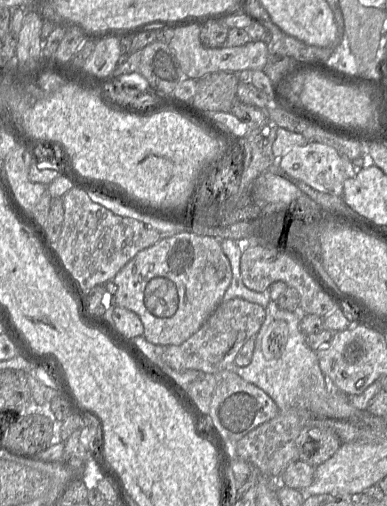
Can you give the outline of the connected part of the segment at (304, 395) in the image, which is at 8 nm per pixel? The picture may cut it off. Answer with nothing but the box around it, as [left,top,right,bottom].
[235,300,362,479]

